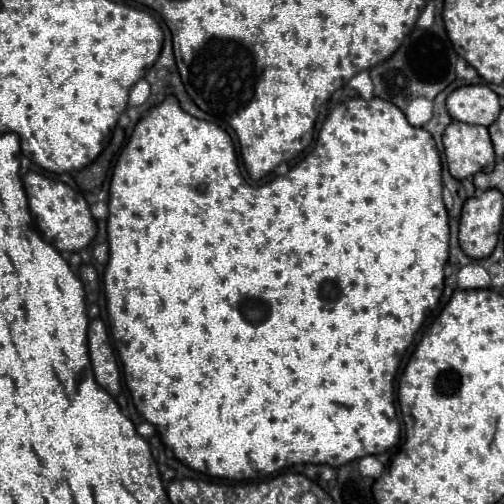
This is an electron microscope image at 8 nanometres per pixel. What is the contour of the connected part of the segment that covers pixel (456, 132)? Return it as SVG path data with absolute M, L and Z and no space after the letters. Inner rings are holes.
M453 121L443 133L443 147L449 173L455 179L467 179L479 171L491 171L495 165L487 127Z

